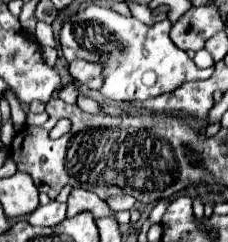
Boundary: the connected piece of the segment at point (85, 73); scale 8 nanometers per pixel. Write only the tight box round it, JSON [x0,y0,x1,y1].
[68,61,102,91]

